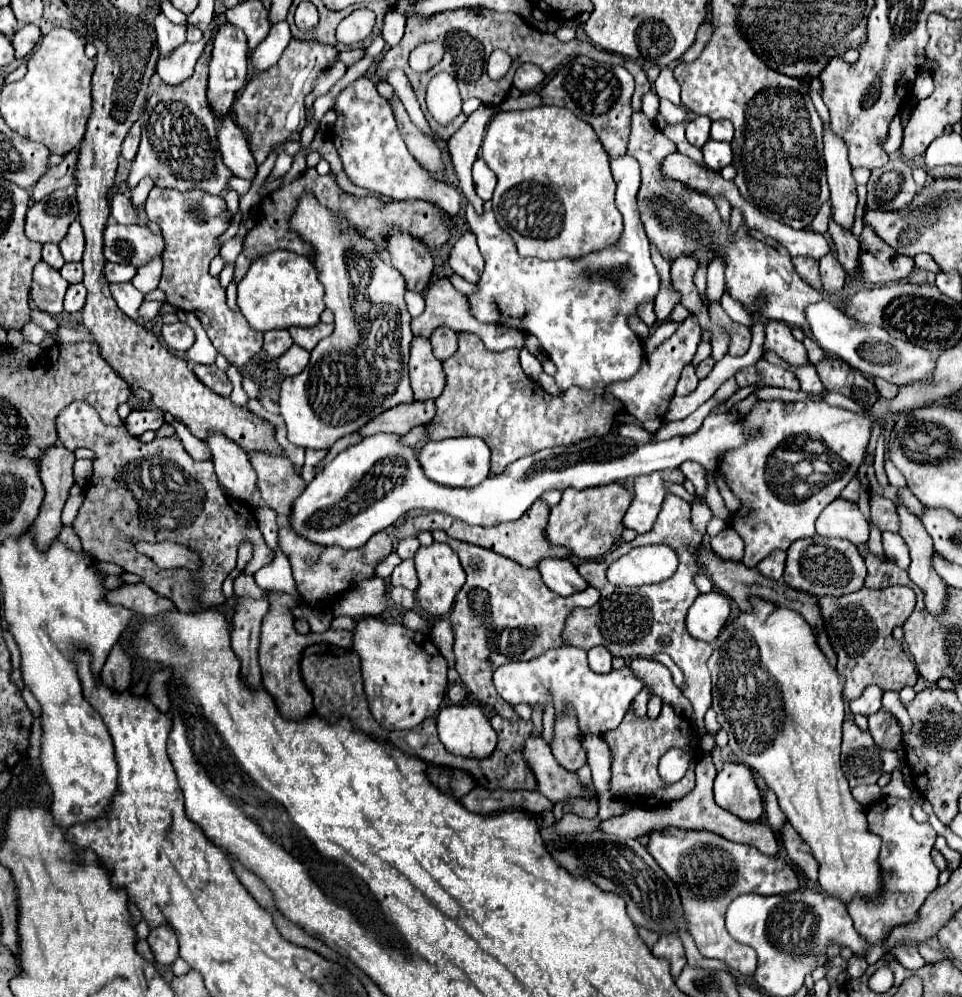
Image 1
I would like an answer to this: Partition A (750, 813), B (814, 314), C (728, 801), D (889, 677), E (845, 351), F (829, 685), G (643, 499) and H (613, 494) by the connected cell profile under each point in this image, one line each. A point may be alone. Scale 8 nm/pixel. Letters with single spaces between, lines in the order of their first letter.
A C
B E
D
F
G
H

